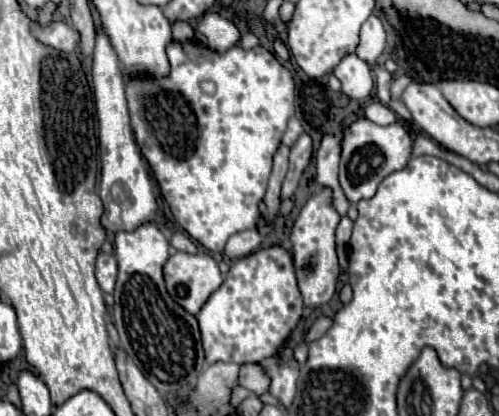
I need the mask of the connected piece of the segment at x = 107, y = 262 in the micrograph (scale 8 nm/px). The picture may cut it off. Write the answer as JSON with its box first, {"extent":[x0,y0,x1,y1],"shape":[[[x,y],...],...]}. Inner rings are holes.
{"extent":[96,252,118,292],"shape":[[[100,252],[98,258],[96,258],[96,278],[98,278],[98,284],[100,284],[102,292],[112,292],[114,290],[116,274],[118,274],[118,264],[116,264],[114,254]]]}

